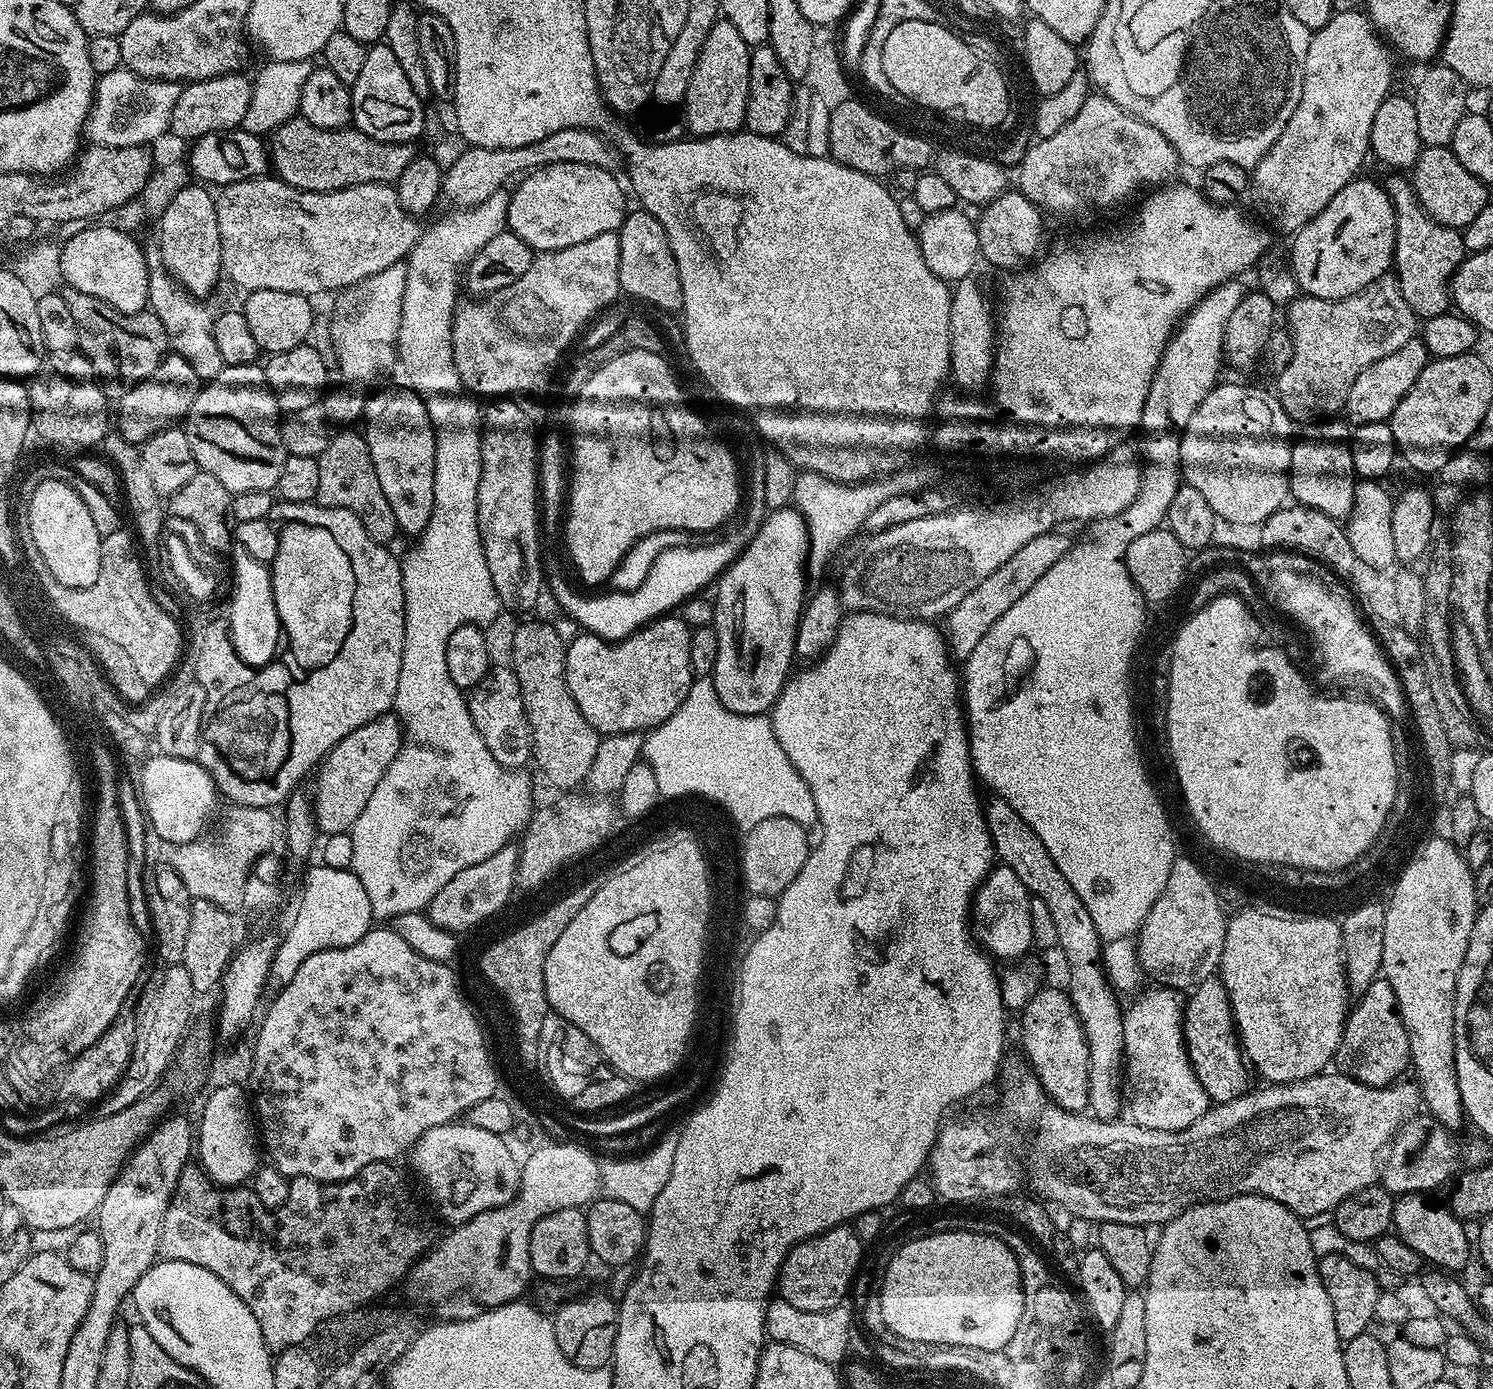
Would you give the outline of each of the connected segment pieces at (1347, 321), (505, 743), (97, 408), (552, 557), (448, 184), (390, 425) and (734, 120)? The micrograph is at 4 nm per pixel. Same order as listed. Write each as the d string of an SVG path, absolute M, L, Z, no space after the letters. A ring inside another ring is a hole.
M1385 278L1375 280L1358 294L1350 294L1350 298L1341 300L1323 300L1304 294L1293 304L1287 305L1287 327L1292 333L1294 342L1294 358L1290 358L1290 366L1278 374L1280 389L1278 395L1280 404L1286 414L1294 422L1300 420L1319 421L1321 418L1331 417L1331 412L1336 412L1345 407L1350 394L1350 386L1354 386L1354 378L1366 370L1366 366L1374 366L1382 358L1394 354L1394 350L1406 346L1406 342L1414 339L1418 332L1418 318L1414 310L1402 298L1402 290L1395 279Z
M489 667L482 682L467 693L466 699L470 718L474 718L474 726L482 742L486 742L486 750L490 750L490 754L494 754L504 768L523 769L524 763L533 759L532 731L526 718L526 706L522 702L522 686L518 686L518 678L511 667Z
M54 352L44 357L44 365L39 372L31 377L27 385L28 397L32 403L32 428L48 444L61 444L64 448L92 448L101 443L109 435L108 400L104 397L105 389L96 379L90 362L81 354L75 352Z
M547 549L543 553L542 563L546 575L546 586L550 592L552 589L552 596L559 608L578 625L582 626L583 631L586 631L589 635L615 642L632 635L637 629L652 622L649 616L640 615L640 609L647 599L648 586L640 584L638 588L624 592L608 590L606 594L588 598L576 593L573 586L566 580L562 562L564 563L561 551L559 554L556 550L548 551Z
M567 128L558 130L558 134L546 134L538 142L530 142L526 146L517 148L478 148L468 146L461 151L454 163L447 165L444 174L443 199L452 203L453 209L473 208L495 192L505 187L511 176L519 177L521 174L533 172L536 168L545 168L551 164L562 162L578 162L582 166L598 166L610 173L621 167L622 157L611 143L604 141L601 133L590 128Z
M407 386L399 387L376 392L365 399L362 435L366 446L370 446L370 458L374 458L382 494L386 494L390 510L394 510L397 529L416 538L426 530L434 510L436 435L419 394Z
M726 19L717 20L714 26L710 26L710 34L706 34L706 42L702 42L702 54L698 54L698 62L694 66L694 74L690 74L690 86L686 90L686 98L682 105L683 123L686 125L687 131L693 137L703 138L706 136L729 136L731 132L739 132L745 127L744 115L746 114L746 102L748 101L748 91L750 90L750 58L752 57L750 46L742 38L742 34L738 34L738 30L734 26L730 26L730 22Z

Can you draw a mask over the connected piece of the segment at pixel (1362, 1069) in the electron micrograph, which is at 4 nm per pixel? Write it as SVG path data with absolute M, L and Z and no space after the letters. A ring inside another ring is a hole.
M1378 978L1370 982L1370 990L1355 1001L1344 1026L1340 1052L1348 1059L1347 1071L1352 1079L1366 1086L1384 1088L1387 1084L1397 1083L1407 1073L1404 1071L1409 1071L1408 1032L1388 980Z

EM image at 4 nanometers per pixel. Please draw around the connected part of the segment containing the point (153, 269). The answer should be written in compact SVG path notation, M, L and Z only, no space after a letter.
M150 246L144 248L144 257L148 263L148 308L162 322L166 329L169 349L175 355L186 358L190 362L194 374L198 374L201 382L207 382L225 368L224 359L214 342L214 316L203 299L191 296L176 279L164 268L160 257L159 247Z

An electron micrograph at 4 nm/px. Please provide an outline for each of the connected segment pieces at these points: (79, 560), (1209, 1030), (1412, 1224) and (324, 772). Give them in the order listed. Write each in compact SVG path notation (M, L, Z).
M46 480L38 486L36 499L30 506L30 534L33 535L34 545L42 554L46 566L57 574L72 576L70 580L73 585L84 586L98 578L102 528L94 522L94 518L90 518L90 510L86 510L86 502L78 498L78 493L67 482Z
M1214 975L1191 989L1189 996L1184 1005L1184 1045L1190 1066L1194 1066L1194 1074L1198 1074L1198 1082L1202 1082L1202 1090L1206 1090L1212 1104L1230 1102L1249 1091L1250 1068L1240 1047L1226 986L1219 975Z
M1409 1194L1399 1197L1394 1206L1394 1218L1392 1228L1395 1235L1400 1237L1406 1246L1410 1246L1419 1256L1423 1256L1425 1261L1432 1260L1437 1269L1449 1274L1460 1274L1468 1264L1468 1259L1473 1259L1474 1244L1468 1241L1468 1232L1465 1221L1459 1220L1455 1214L1447 1207L1439 1208L1436 1204L1431 1204L1431 1199L1420 1194Z
M385 714L346 734L346 738L339 740L320 761L315 773L316 792L311 793L312 815L316 818L317 829L325 837L351 833L354 822L358 822L358 814L362 814L366 802L370 802L370 794L374 794L374 786L382 782L382 774L386 774L398 754L401 739L400 717Z

